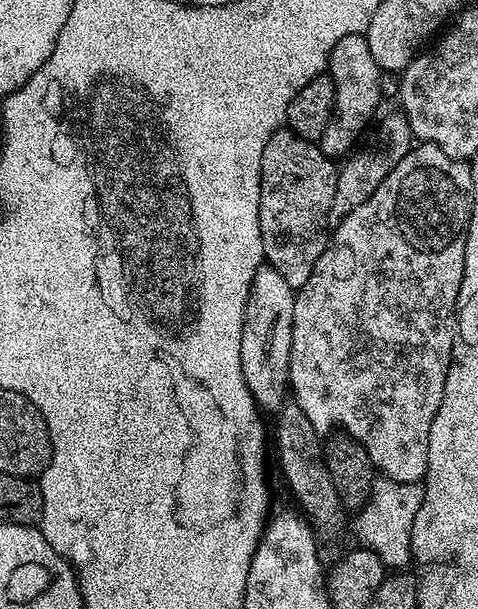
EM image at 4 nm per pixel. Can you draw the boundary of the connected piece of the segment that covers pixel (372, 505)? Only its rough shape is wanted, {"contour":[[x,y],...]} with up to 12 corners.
{"contour":[[374,480],[352,519],[388,569],[412,563],[422,483]]}

